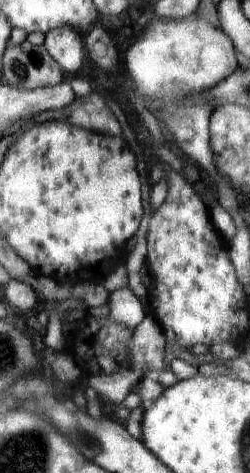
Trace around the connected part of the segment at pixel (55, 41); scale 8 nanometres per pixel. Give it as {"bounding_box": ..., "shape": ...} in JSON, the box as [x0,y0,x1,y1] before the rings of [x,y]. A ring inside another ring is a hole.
{"bounding_box":[44,27,85,74],"shape":[[[59,27],[46,34],[44,47],[62,70],[77,74],[85,56],[81,37],[82,34],[73,27]]]}

